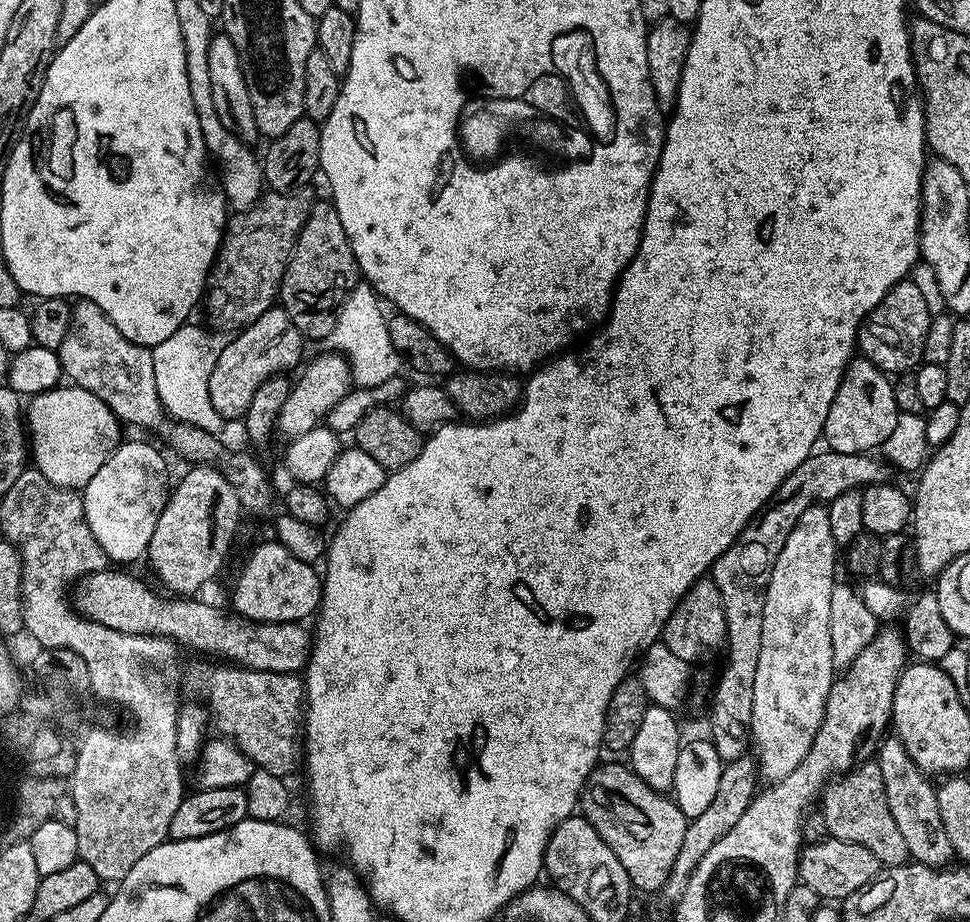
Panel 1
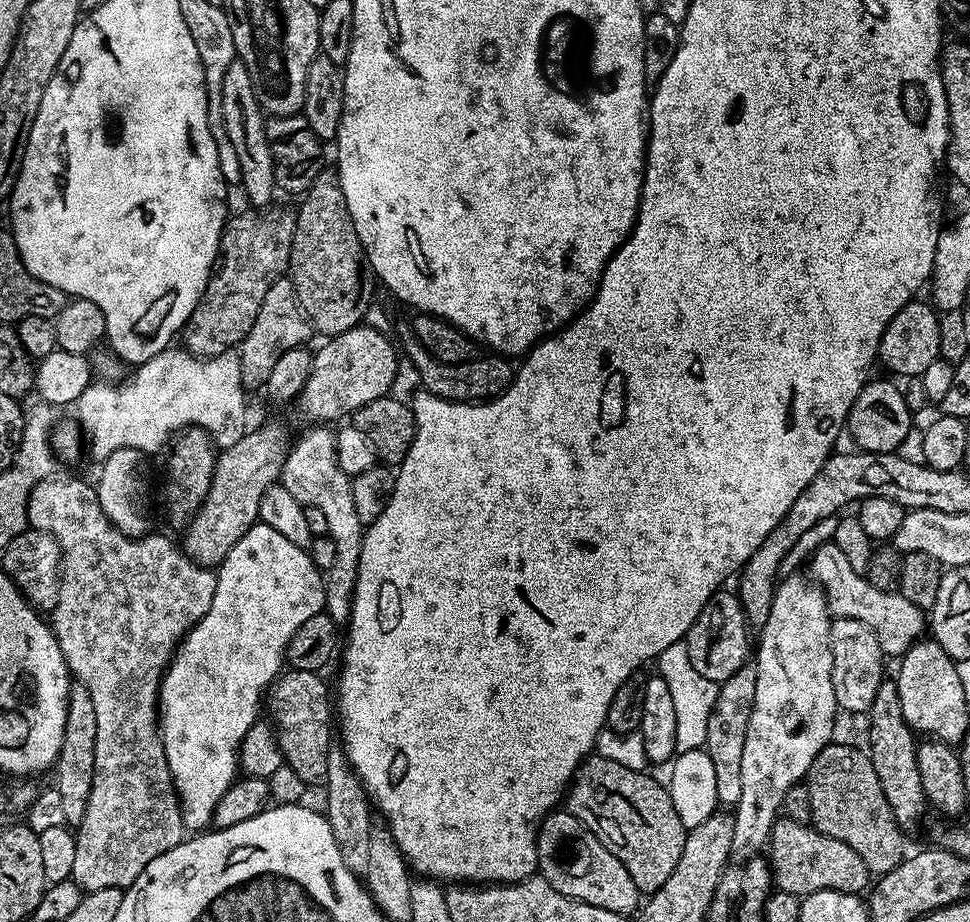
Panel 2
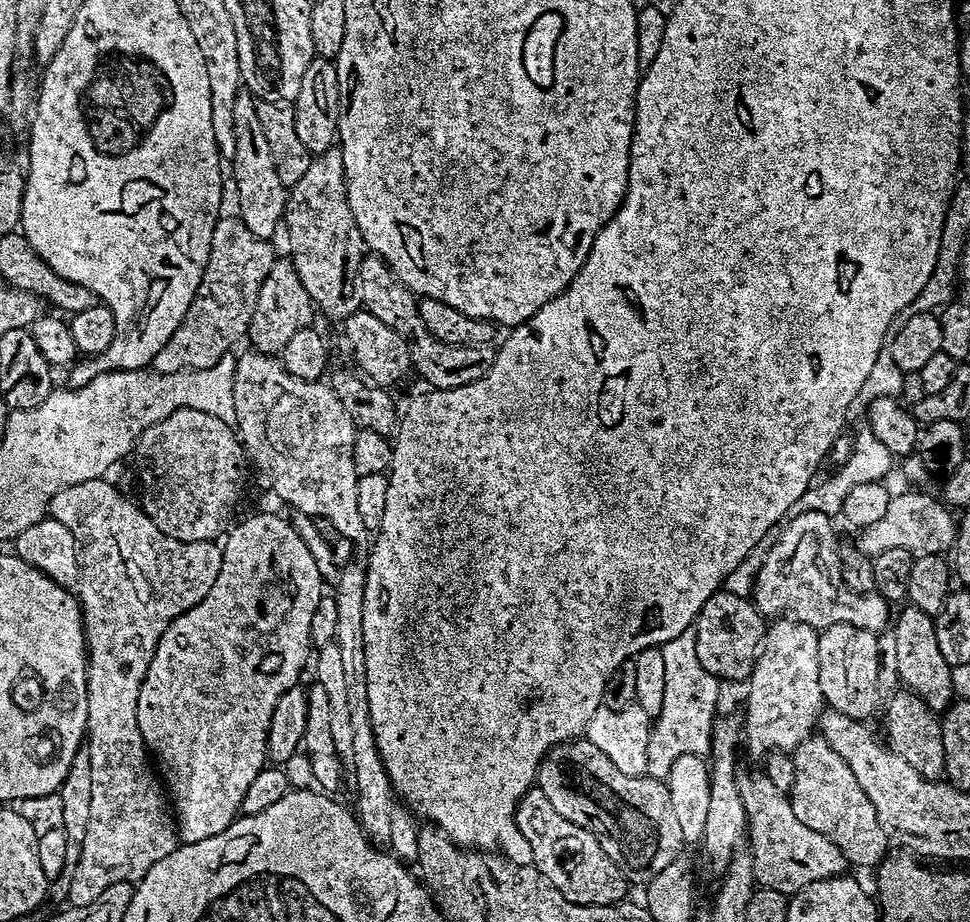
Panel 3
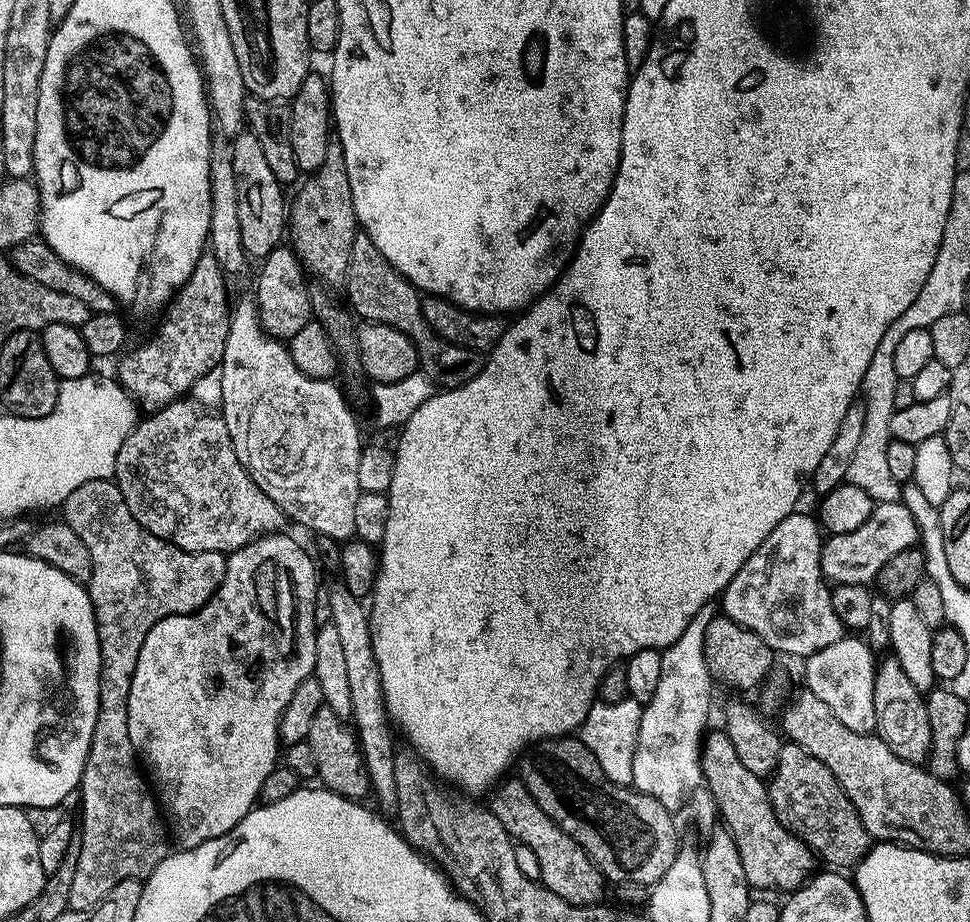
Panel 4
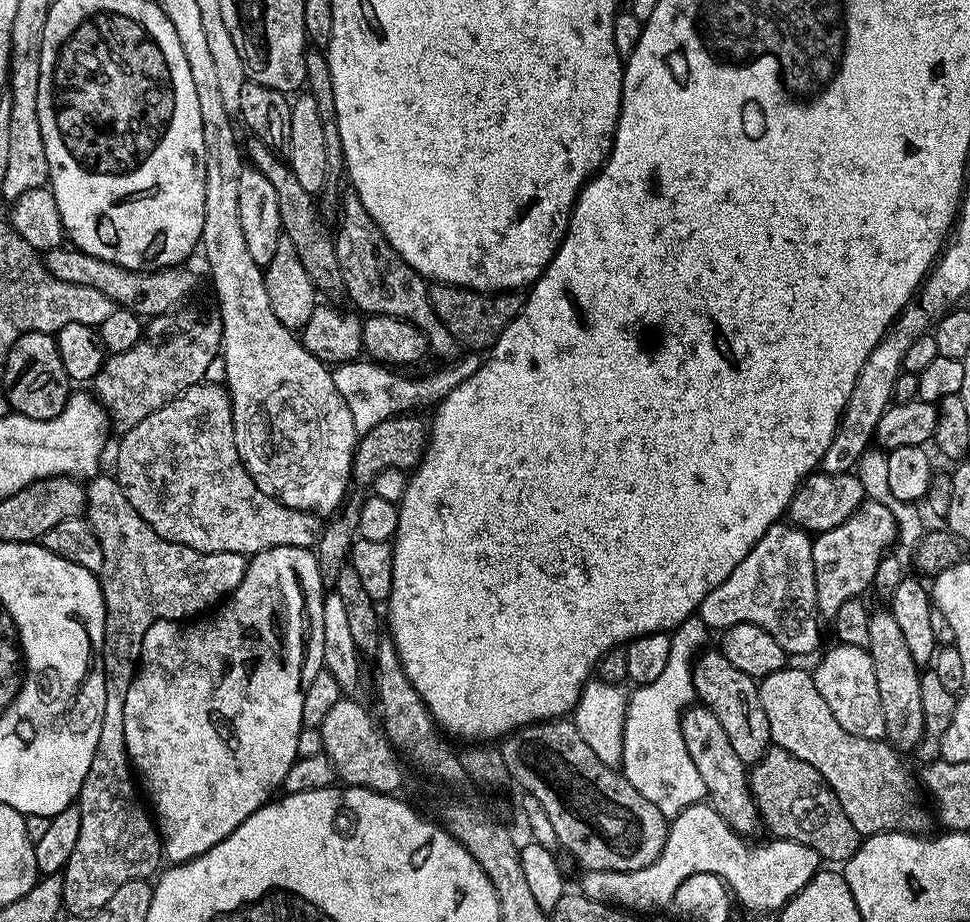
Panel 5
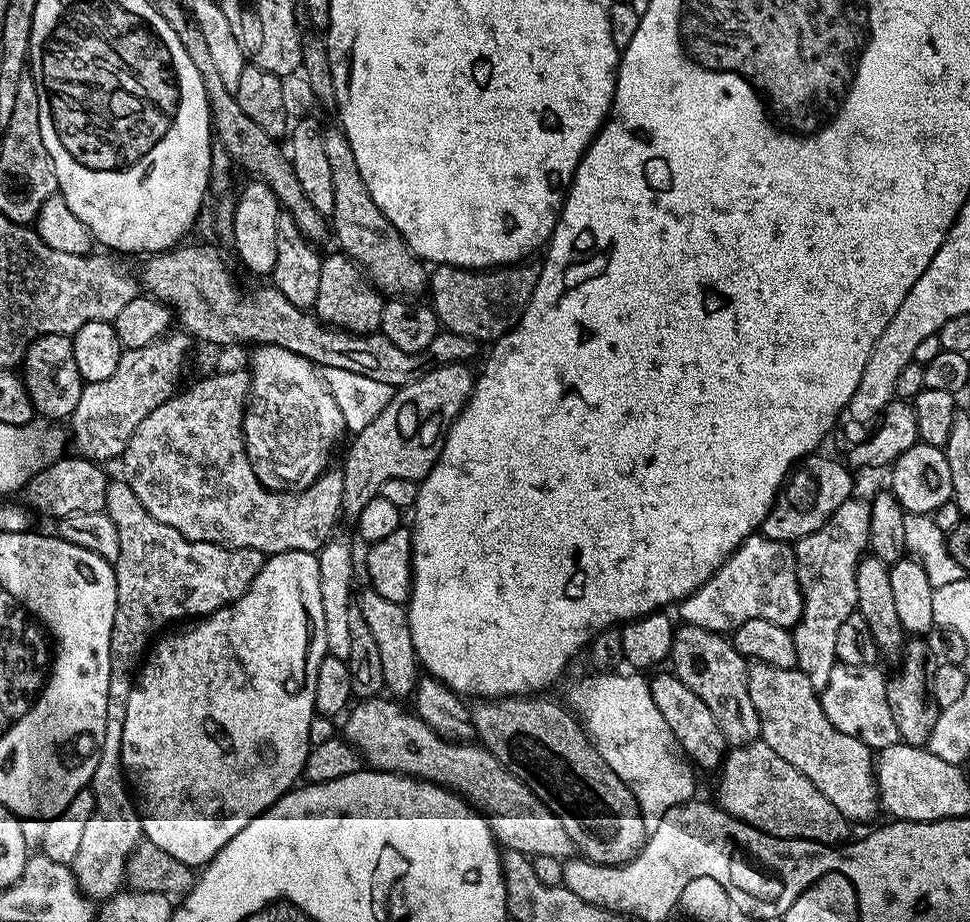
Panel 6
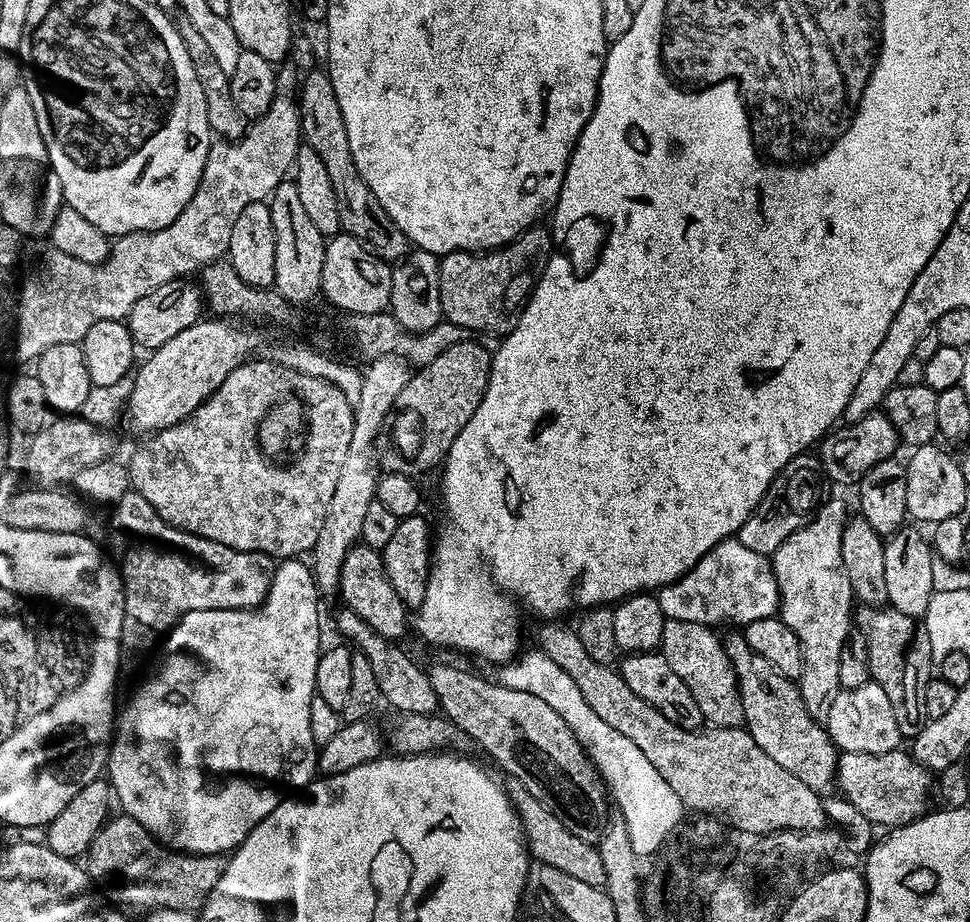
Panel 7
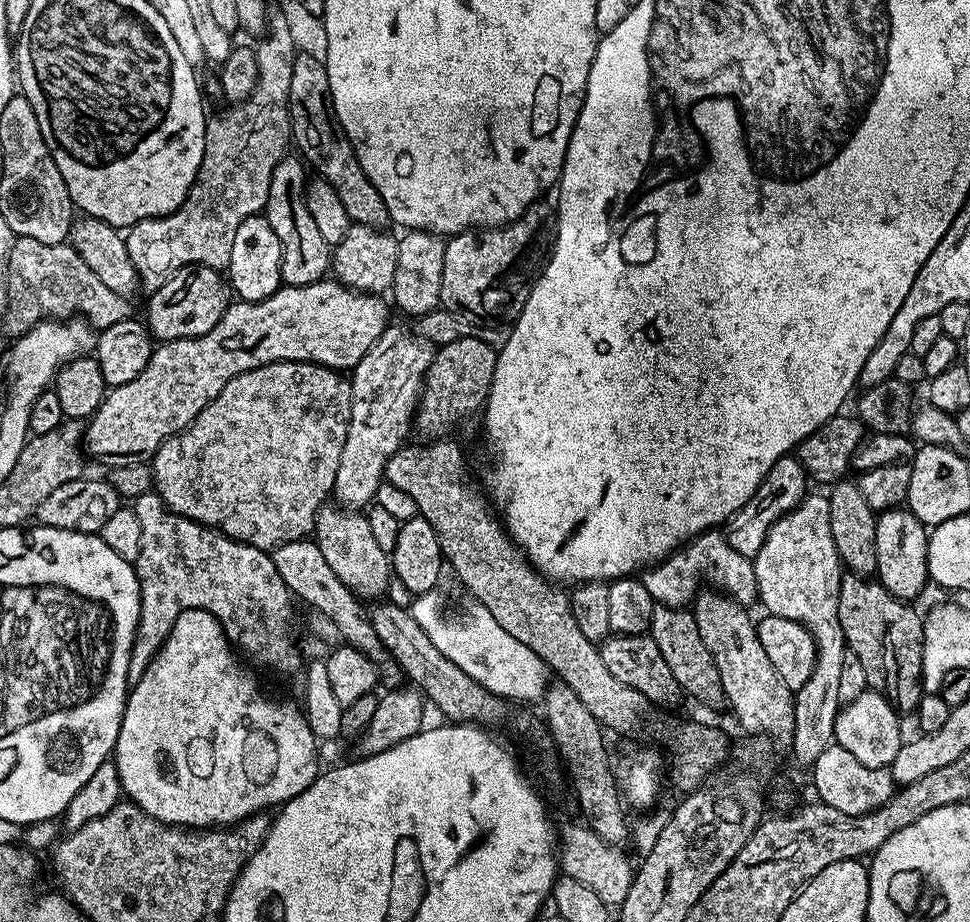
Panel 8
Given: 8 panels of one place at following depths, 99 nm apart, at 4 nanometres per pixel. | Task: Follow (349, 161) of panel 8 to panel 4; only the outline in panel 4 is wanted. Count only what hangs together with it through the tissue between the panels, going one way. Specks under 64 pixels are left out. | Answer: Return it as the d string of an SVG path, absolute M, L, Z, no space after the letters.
M358 234L354 238L354 246L350 250L350 262L346 277L346 289L351 311L361 321L385 324L410 338L416 347L416 358L419 367L440 386L455 386L465 384L470 378L480 373L482 360L470 348L446 342L426 322L420 305L421 293L391 264L370 242L370 238Z

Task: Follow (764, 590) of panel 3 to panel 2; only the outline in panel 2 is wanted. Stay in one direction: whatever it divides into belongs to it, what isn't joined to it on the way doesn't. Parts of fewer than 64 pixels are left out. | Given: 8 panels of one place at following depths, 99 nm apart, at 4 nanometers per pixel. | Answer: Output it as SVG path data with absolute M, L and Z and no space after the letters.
M834 542L827 543L813 554L810 576L824 589L829 613L836 618L866 622L866 626L870 626L878 638L878 646L884 651L885 657L903 656L910 645L925 635L925 613L911 604L899 590L888 591L872 585L866 575L852 569L850 562L846 562L846 554L842 554Z

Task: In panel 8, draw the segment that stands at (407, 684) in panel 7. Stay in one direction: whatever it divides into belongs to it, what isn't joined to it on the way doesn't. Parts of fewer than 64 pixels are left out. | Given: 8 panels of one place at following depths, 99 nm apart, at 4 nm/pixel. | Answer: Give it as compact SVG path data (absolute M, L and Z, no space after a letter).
M305 538L286 542L282 546L271 549L270 555L274 566L278 566L278 574L282 574L282 582L286 582L288 591L293 597L297 601L305 600L312 607L310 609L313 613L320 613L330 618L337 627L339 637L347 647L358 648L362 654L366 654L366 658L375 662L380 670L380 684L385 689L399 688L405 683L404 671L398 666L396 659L384 648L378 634L374 634L371 615L360 605L363 604L361 597L351 592L346 582L342 582L342 578L334 574L322 550L316 545L315 539Z

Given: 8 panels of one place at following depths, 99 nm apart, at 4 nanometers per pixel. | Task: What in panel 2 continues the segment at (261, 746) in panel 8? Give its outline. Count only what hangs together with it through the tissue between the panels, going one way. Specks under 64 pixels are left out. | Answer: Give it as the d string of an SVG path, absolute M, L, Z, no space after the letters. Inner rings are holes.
M255 523L220 565L216 603L180 641L160 682L160 741L164 743L172 781L180 797L180 813L189 833L199 834L212 824L218 802L237 779L240 744L257 723L264 687L266 692L283 671L288 643L299 627L308 618L325 611L325 577L319 572L317 561L307 555L305 549L267 523ZM220 648L224 651L224 672L220 672Z

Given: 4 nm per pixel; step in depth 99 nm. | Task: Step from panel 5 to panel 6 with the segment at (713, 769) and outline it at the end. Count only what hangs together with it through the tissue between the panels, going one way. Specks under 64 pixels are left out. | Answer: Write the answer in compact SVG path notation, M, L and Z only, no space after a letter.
M657 671L653 675L657 676L651 677L652 697L654 698L654 704L658 706L658 710L662 713L662 718L666 718L666 726L670 726L672 737L676 739L679 751L697 769L699 769L698 767L712 768L712 770L719 769L720 765L724 763L724 757L730 747L726 738L722 736L718 724L714 722L714 717L710 714L710 708L694 694L693 690L690 690L686 682L680 681L671 671L664 671Z

